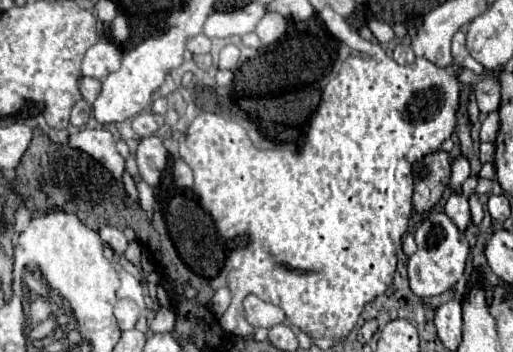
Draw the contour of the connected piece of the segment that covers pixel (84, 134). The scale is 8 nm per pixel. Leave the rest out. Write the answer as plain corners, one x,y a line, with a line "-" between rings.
96,127
96,129
80,129
74,135
70,135
70,145
92,155
98,163
102,163
116,179
118,187
124,191
122,175
126,169
124,157
116,151
114,139
106,127

